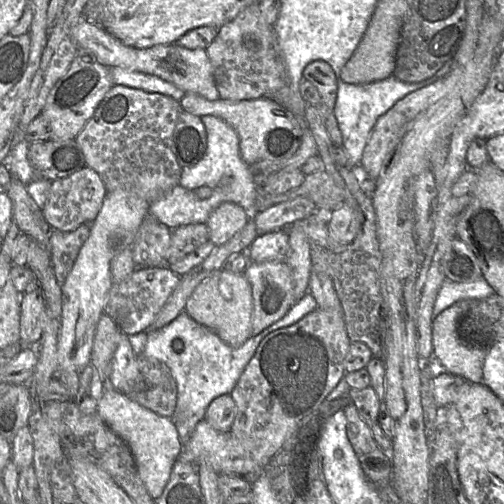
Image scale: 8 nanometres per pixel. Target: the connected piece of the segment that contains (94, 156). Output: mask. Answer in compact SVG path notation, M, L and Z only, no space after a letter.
M114 85L75 138L83 153L85 165L100 175L107 192L115 190L133 192L153 204L180 184L182 167L172 150L172 138L181 110L179 101L170 96Z

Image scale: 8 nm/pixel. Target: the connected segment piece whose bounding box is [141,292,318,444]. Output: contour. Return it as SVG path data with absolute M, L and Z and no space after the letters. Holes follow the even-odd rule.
M307 292L302 299L293 305L283 318L271 324L259 334L251 336L238 348L233 348L223 342L214 332L192 319L186 311L181 312L177 318L163 328L149 331L148 340L146 341L145 348L141 354L147 358L154 358L165 363L172 372L177 384L177 403L171 419L175 424L181 443L185 444L190 439L197 424L204 420L206 410L215 398L221 395L231 394L244 369L254 356L259 344L266 336L275 330L298 322L317 308L318 305L316 300ZM176 339L183 342L183 350L181 352L175 352L173 349L172 344Z

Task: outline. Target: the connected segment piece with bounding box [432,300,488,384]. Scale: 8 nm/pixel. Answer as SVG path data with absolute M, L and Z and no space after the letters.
M462 300L439 314L432 322L433 358L438 362L443 372L458 376L470 383L482 383L483 362L488 349L467 345L458 335L458 323L478 300Z

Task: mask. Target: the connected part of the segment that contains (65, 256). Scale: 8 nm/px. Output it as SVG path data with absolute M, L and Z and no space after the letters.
M84 223L73 231L53 229L49 239L49 254L58 283L62 286L77 256L90 235L90 225Z

